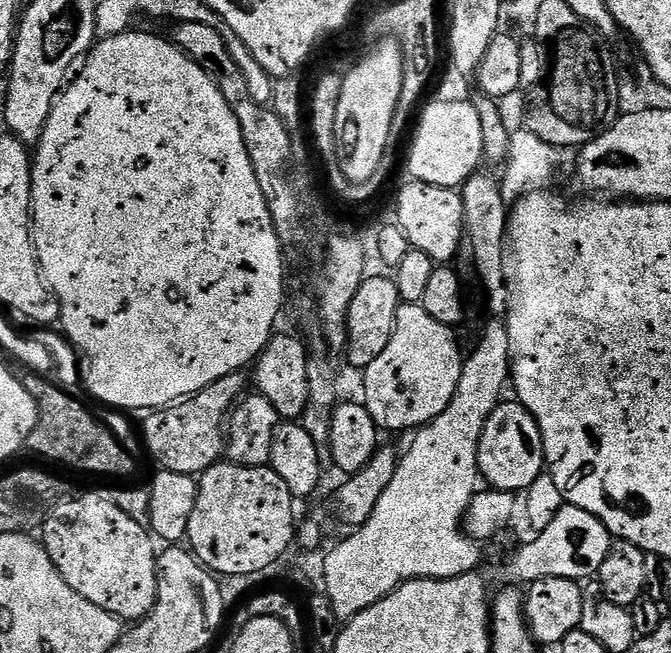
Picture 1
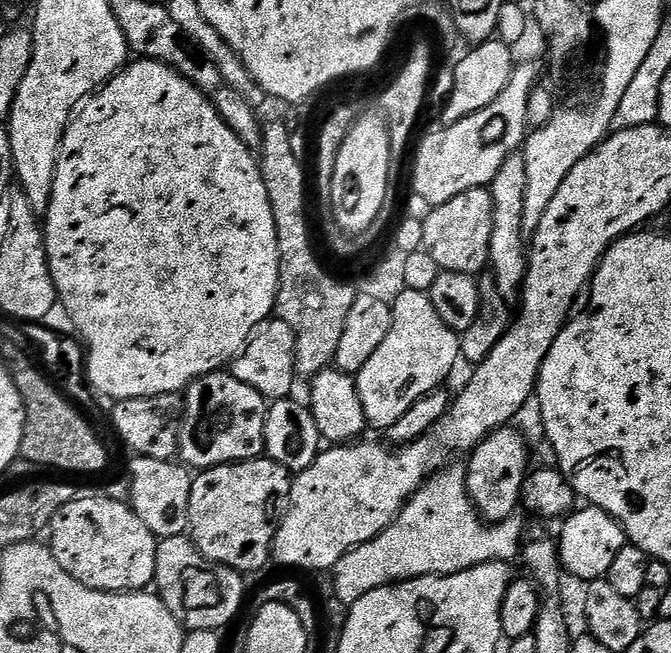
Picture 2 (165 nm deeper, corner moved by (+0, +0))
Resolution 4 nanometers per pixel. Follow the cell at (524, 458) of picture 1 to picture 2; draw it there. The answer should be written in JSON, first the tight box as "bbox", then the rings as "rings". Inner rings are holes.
{"bbox":[466,426,530,524],"rings":[[[512,426],[494,430],[470,453],[466,460],[468,497],[480,513],[481,520],[501,524],[503,520],[511,520],[517,515],[516,507],[521,507],[522,493],[530,475],[528,458],[530,460],[529,444],[523,434]]]}

